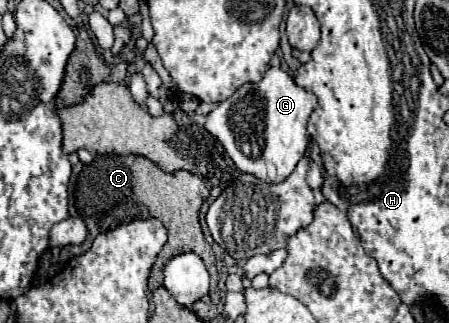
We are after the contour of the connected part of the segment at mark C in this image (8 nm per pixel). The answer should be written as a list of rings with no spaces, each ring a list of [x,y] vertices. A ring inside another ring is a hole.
[[[95,156],[91,164],[87,164],[81,174],[77,176],[75,184],[75,206],[85,220],[89,228],[89,238],[85,244],[81,244],[81,252],[91,246],[95,236],[103,230],[113,230],[123,222],[129,222],[133,218],[159,218],[163,226],[167,228],[167,242],[165,242],[165,252],[159,252],[157,262],[151,268],[149,274],[149,286],[151,290],[159,288],[163,284],[163,266],[167,260],[175,254],[183,252],[195,252],[203,258],[211,282],[209,296],[217,304],[219,302],[219,290],[217,290],[217,268],[215,268],[215,254],[211,246],[205,242],[205,236],[199,226],[199,208],[203,204],[203,194],[209,192],[205,182],[187,172],[187,170],[177,170],[173,174],[159,170],[151,160],[143,156]]]

